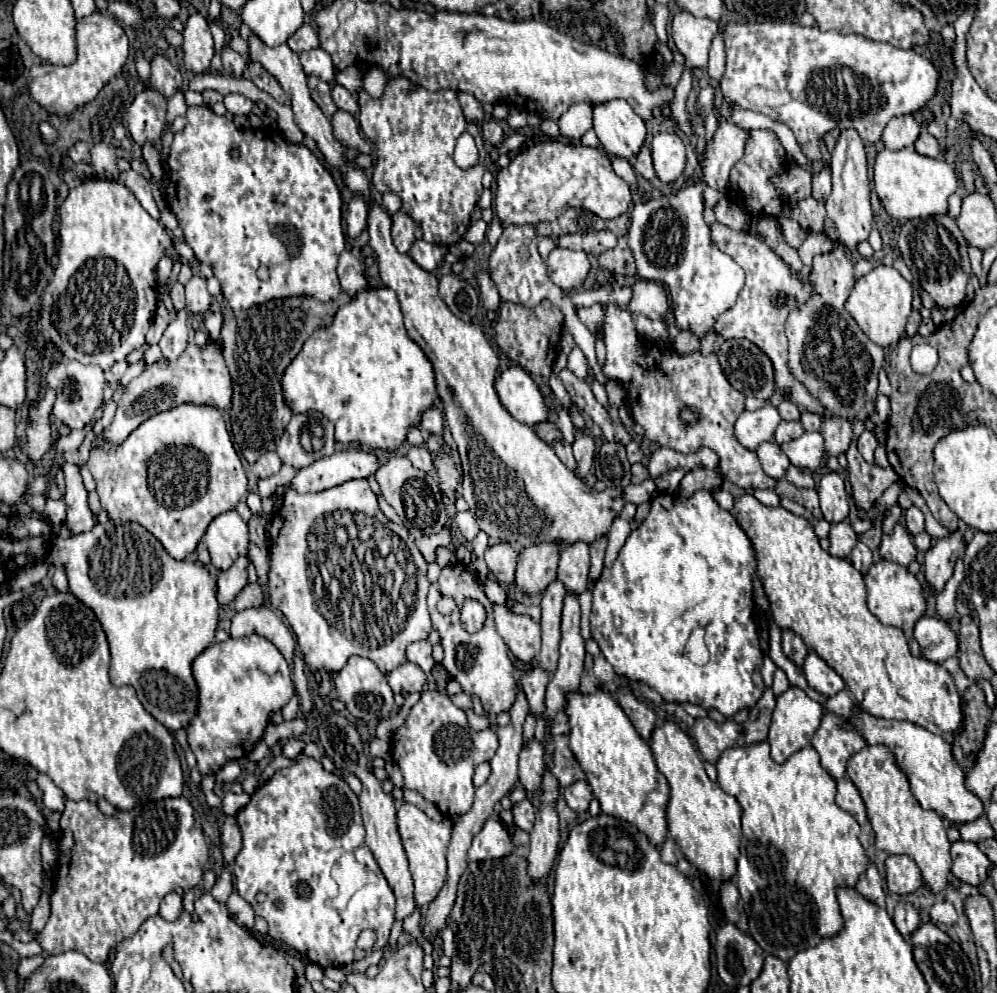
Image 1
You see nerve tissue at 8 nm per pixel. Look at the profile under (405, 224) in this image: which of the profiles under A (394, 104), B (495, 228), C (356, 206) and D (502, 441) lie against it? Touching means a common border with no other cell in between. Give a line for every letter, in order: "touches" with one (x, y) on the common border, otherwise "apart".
A: touches (409, 216)
B: apart
C: apart
D: touches (392, 240)

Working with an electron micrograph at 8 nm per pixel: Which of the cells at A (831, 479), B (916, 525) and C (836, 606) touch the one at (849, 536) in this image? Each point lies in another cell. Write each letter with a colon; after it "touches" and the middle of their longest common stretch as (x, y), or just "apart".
A: touches (840, 520)
B: apart
C: touches (835, 556)

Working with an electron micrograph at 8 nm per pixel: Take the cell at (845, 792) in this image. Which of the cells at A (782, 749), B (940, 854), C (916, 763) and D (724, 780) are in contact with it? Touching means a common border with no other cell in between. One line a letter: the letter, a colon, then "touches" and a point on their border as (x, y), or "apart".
A: apart
B: touches (861, 797)
C: apart
D: touches (843, 808)

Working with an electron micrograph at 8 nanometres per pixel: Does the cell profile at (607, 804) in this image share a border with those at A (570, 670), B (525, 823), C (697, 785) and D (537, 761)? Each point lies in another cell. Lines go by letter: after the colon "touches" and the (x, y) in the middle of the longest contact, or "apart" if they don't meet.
A: touches (566, 696)
B: apart
C: touches (667, 784)
D: apart

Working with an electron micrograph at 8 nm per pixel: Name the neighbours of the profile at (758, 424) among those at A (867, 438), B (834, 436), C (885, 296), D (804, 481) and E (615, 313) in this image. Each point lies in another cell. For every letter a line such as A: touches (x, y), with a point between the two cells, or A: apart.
A: apart
B: apart
C: apart
D: apart
E: touches (737, 438)

